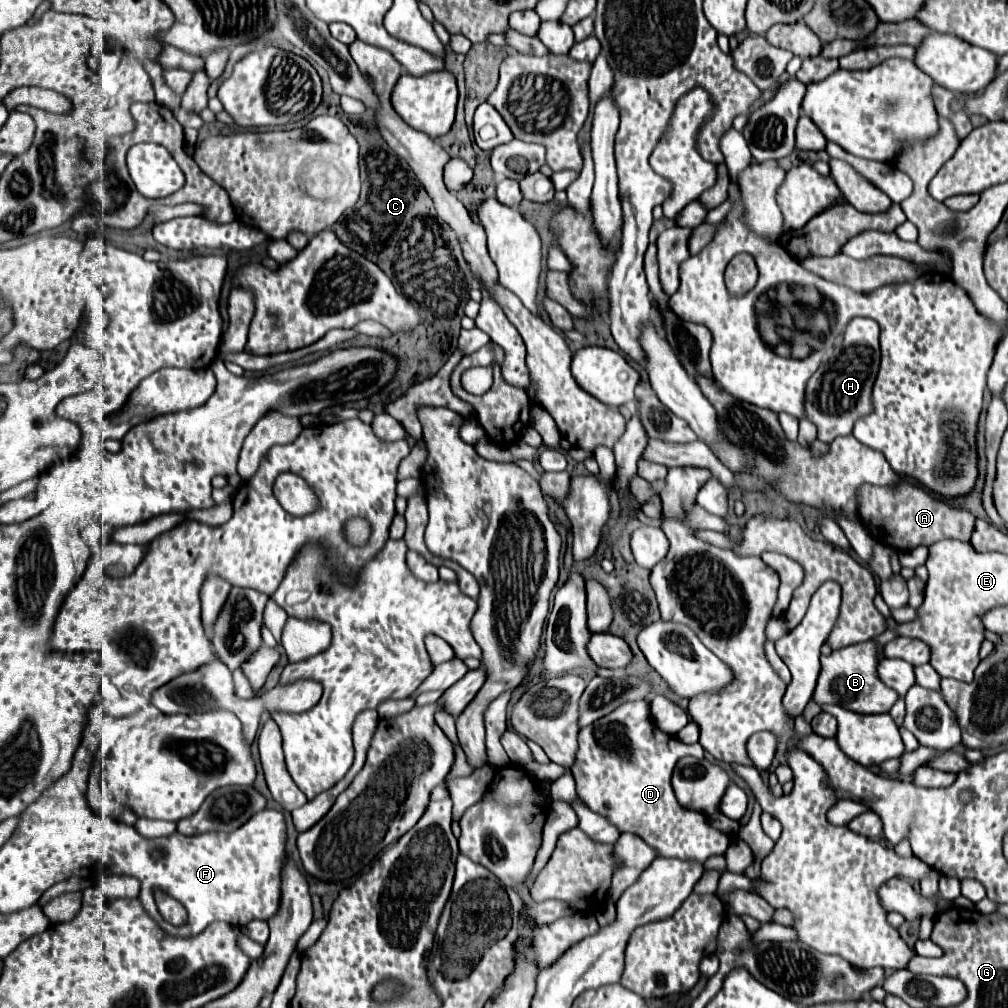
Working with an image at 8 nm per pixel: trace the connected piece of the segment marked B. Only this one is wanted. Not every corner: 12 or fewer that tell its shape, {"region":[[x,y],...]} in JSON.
{"region":[[874,640],[820,658],[818,706],[888,712],[898,700],[878,680]]}

